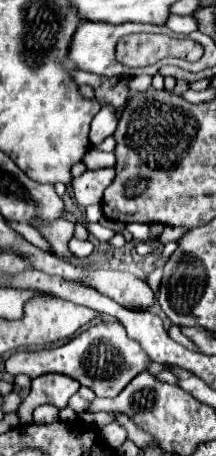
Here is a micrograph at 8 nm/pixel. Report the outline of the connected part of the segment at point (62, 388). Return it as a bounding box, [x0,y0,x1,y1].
[18,374,80,424]

